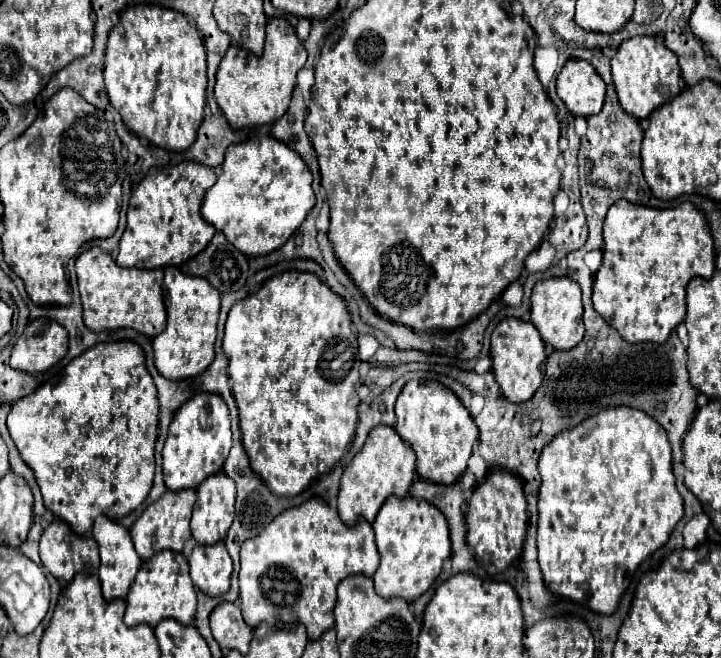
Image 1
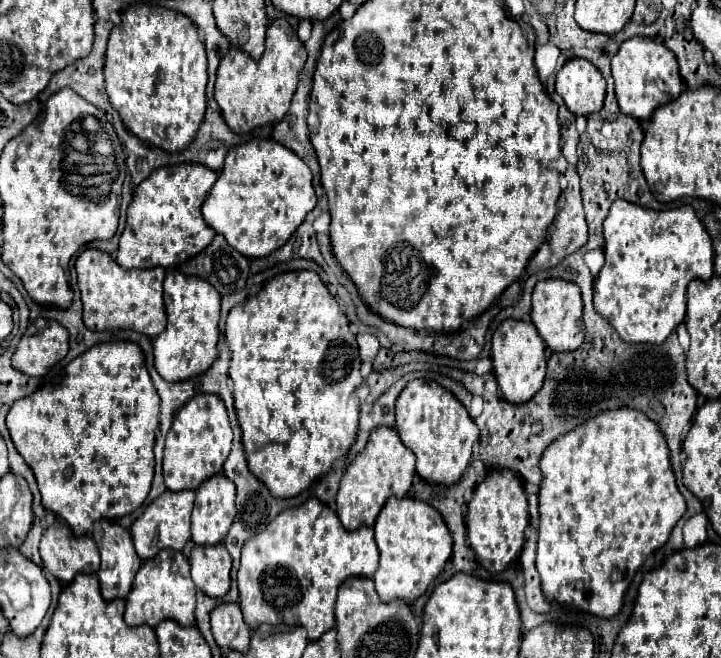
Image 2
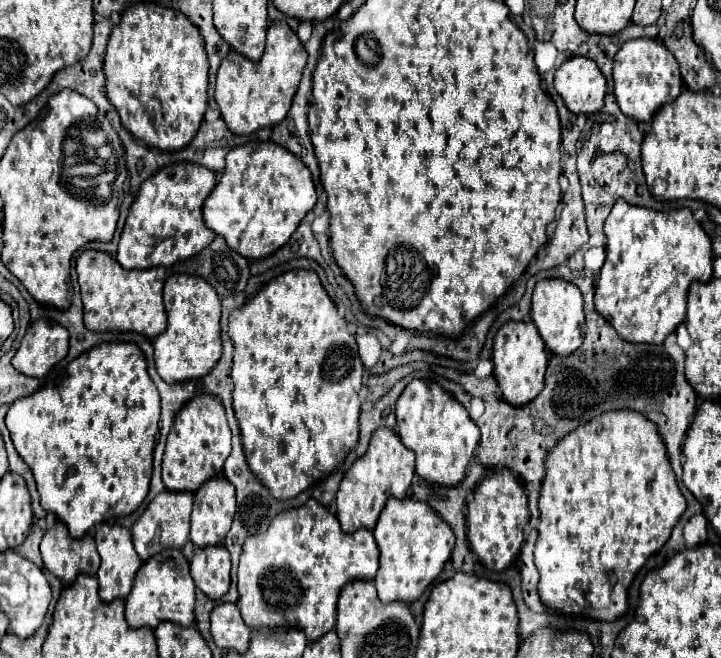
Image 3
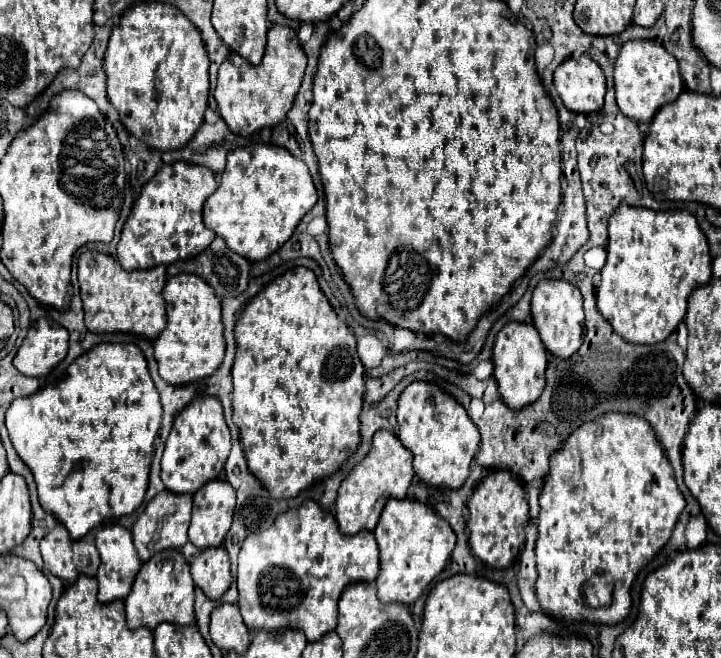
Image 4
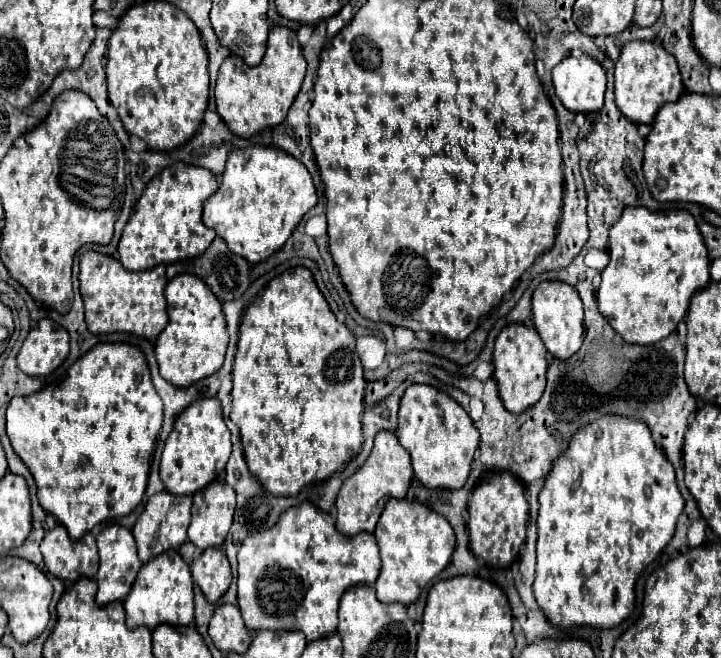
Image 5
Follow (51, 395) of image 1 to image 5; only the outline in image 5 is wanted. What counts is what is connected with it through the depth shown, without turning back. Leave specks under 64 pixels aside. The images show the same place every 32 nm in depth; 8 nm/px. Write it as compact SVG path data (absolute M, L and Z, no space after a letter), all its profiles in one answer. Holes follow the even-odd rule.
M122 342L98 344L96 348L92 348L84 356L80 356L80 360L76 360L68 368L68 378L60 386L46 386L46 388L42 388L40 392L32 394L32 396L16 396L16 400L10 402L10 406L6 410L6 430L8 430L8 438L12 442L12 448L22 458L22 462L30 468L30 472L36 480L40 506L46 512L50 512L52 516L56 516L56 520L68 530L72 540L78 540L80 536L84 536L86 532L90 532L96 524L100 524L104 520L120 518L120 516L130 514L142 502L142 496L144 496L146 484L148 484L148 472L150 472L154 442L156 442L158 432L162 428L162 410L164 410L162 400L160 400L156 388L152 388L152 380L148 376L148 364L144 360L144 354L140 352L140 348L136 348L132 344L122 344Z

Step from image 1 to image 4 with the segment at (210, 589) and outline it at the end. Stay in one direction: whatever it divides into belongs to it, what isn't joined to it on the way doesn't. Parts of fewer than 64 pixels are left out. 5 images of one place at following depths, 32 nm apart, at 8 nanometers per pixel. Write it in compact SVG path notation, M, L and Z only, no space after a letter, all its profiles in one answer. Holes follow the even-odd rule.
M206 548L194 556L190 564L194 584L210 598L220 600L222 594L230 588L230 558L226 548Z

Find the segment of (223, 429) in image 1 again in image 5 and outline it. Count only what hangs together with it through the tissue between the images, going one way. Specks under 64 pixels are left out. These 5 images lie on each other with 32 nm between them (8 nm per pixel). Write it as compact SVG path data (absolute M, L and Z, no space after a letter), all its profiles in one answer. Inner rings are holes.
M200 398L192 402L174 422L174 428L164 444L160 478L168 492L172 494L194 494L206 484L220 480L224 476L224 466L228 462L232 444L230 432L226 428L222 406L218 398Z

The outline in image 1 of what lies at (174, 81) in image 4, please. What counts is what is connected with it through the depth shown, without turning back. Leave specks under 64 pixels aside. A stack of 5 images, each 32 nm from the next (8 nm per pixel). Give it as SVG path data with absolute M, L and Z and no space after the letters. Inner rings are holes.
M130 6L108 34L104 60L106 92L130 132L164 150L184 150L204 120L206 52L198 28L180 12L162 6Z

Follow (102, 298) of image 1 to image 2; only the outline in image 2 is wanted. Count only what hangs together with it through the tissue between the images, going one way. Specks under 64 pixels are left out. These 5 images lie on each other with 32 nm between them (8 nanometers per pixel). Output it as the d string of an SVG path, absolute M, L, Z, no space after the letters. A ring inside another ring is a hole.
M98 248L84 250L76 260L78 288L84 304L84 324L90 330L136 330L156 338L166 328L166 310L162 300L164 268L152 270L124 270L114 258Z

